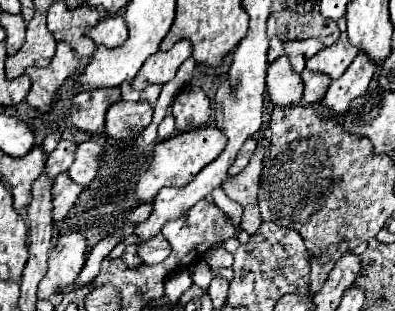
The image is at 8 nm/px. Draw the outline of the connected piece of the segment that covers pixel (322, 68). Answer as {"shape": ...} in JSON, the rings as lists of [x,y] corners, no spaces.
{"shape":[[[342,33],[334,45],[324,47],[318,55],[310,57],[306,63],[306,69],[320,71],[324,75],[330,75],[332,79],[338,79],[344,75],[344,71],[350,67],[356,55],[358,55],[358,47],[354,47],[348,41],[348,35]]]}

